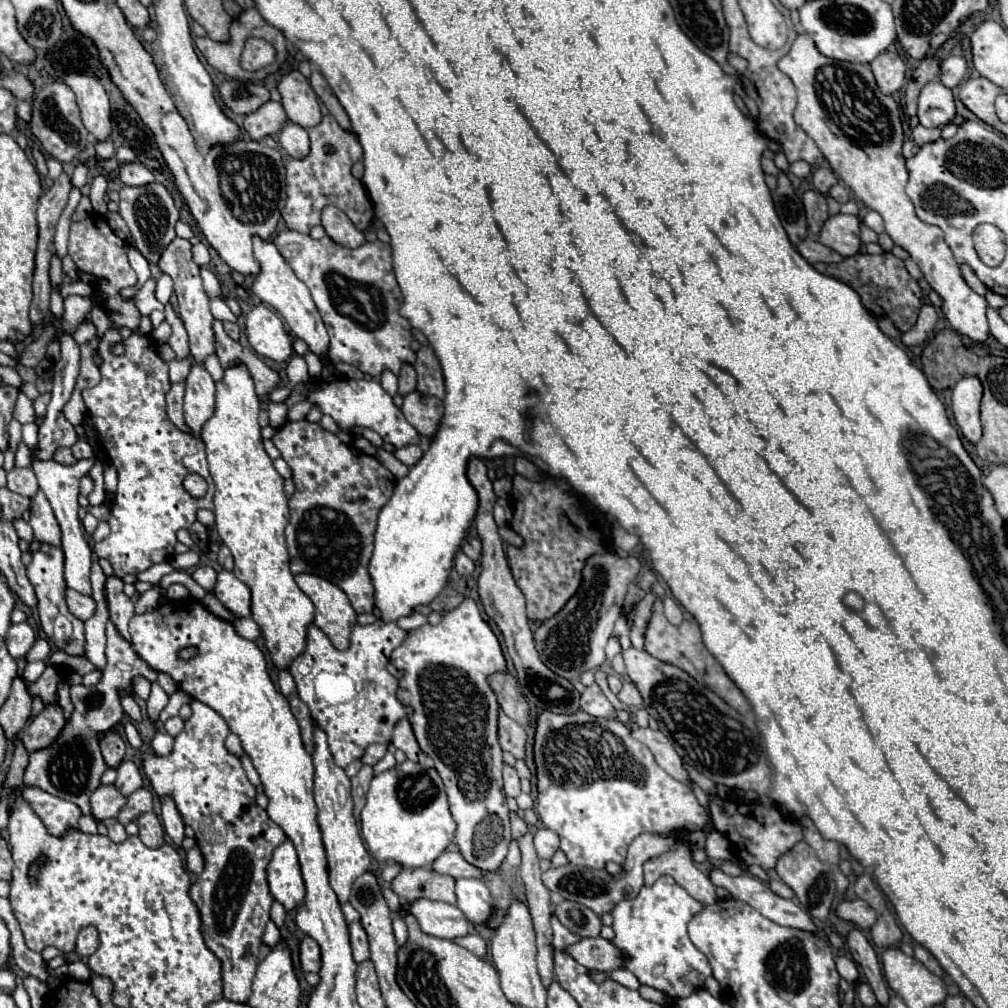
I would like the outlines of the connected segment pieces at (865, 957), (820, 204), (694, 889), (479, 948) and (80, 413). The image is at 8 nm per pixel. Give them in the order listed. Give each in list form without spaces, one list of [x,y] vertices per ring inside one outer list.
[[[852,930],[848,934],[846,946],[848,946],[854,962],[862,966],[864,976],[866,976],[868,984],[872,986],[878,1004],[886,1006],[888,1004],[888,988],[886,988],[886,982],[884,982],[884,976],[882,976],[882,970],[880,970],[880,962],[878,962],[874,948],[868,944],[868,940],[864,938],[864,934],[860,930]]]
[[[806,190],[804,196],[802,196],[802,202],[804,202],[804,212],[806,212],[806,218],[808,218],[808,228],[814,236],[818,236],[822,224],[826,222],[828,218],[828,206],[826,206],[826,198],[816,192],[816,190]]]
[[[684,844],[644,864],[644,886],[652,886],[664,874],[672,876],[692,898],[702,904],[714,904],[718,900],[716,886],[710,882],[708,874],[692,862],[690,850]]]
[[[466,934],[462,938],[456,938],[454,942],[460,944],[460,946],[464,946],[464,948],[468,948],[472,954],[476,954],[480,958],[486,956],[486,942],[478,934]]]
[[[74,390],[74,394],[72,394],[72,398],[68,400],[68,404],[64,406],[64,416],[66,416],[66,420],[72,424],[72,426],[82,426],[82,418],[84,418],[84,414],[86,414],[86,406],[84,406],[84,400],[82,400],[82,394],[80,394],[82,390]]]

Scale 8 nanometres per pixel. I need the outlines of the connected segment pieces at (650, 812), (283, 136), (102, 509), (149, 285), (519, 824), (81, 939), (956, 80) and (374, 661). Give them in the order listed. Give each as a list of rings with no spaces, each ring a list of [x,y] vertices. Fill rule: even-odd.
[[[542,710],[536,720],[536,734],[534,734],[534,764],[536,764],[536,776],[538,776],[538,804],[536,814],[538,820],[554,830],[560,838],[560,850],[566,854],[570,864],[602,870],[606,862],[616,862],[624,866],[626,850],[632,844],[632,840],[644,832],[658,834],[658,836],[678,836],[680,828],[686,828],[688,832],[708,832],[708,812],[694,796],[692,788],[688,784],[678,782],[668,772],[664,772],[652,752],[638,740],[630,736],[630,728],[622,724],[620,720],[606,720],[606,718],[594,718],[586,714],[584,710],[572,712],[572,714],[554,714],[548,710]],[[612,732],[616,738],[620,738],[626,746],[628,758],[632,758],[636,764],[642,766],[642,784],[628,784],[626,780],[610,780],[610,766],[612,760],[598,758],[598,748],[606,748],[602,744],[602,734]]]
[[[286,122],[286,126],[278,134],[278,144],[286,150],[286,154],[296,156],[296,158],[304,158],[310,150],[306,128],[302,128],[294,122]]]
[[[104,504],[99,506],[88,506],[88,508],[80,508],[80,518],[84,518],[88,513],[94,515],[99,521],[108,521],[108,518],[110,518],[109,508]]]
[[[148,280],[140,292],[134,296],[134,304],[140,312],[140,316],[148,316],[152,310],[158,310],[158,308],[164,308],[156,298],[154,298],[154,288],[156,288],[156,280]]]
[[[510,812],[510,822],[512,822],[512,836],[522,836],[524,832],[528,832],[528,826],[518,812]]]
[[[88,926],[84,930],[80,930],[78,940],[76,940],[76,952],[82,958],[88,958],[90,954],[94,954],[94,950],[98,948],[98,936],[96,936],[96,928]]]
[[[948,56],[940,64],[940,82],[946,88],[956,88],[966,74],[966,60],[962,56]]]
[[[376,620],[368,626],[354,626],[350,648],[336,650],[328,636],[310,624],[306,650],[290,664],[290,674],[302,702],[310,708],[316,726],[326,732],[330,752],[340,768],[360,758],[370,744],[388,744],[398,720],[410,716],[412,708],[396,696],[398,680],[388,672],[390,654],[406,640],[408,632],[396,622]]]

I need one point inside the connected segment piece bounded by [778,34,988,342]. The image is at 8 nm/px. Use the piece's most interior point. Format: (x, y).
(858, 129)

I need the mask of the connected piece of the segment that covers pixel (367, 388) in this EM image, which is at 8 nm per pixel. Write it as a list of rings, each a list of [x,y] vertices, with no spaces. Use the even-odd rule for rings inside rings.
[[[340,378],[340,380],[328,382],[328,384],[308,382],[308,388],[310,388],[308,400],[312,400],[316,404],[316,408],[320,408],[324,414],[330,414],[344,432],[348,432],[352,426],[366,426],[366,428],[376,430],[384,442],[388,442],[396,448],[420,442],[420,434],[414,430],[414,426],[408,424],[404,414],[394,406],[392,396],[386,394],[384,388],[380,386],[380,382],[376,382],[376,380]]]

